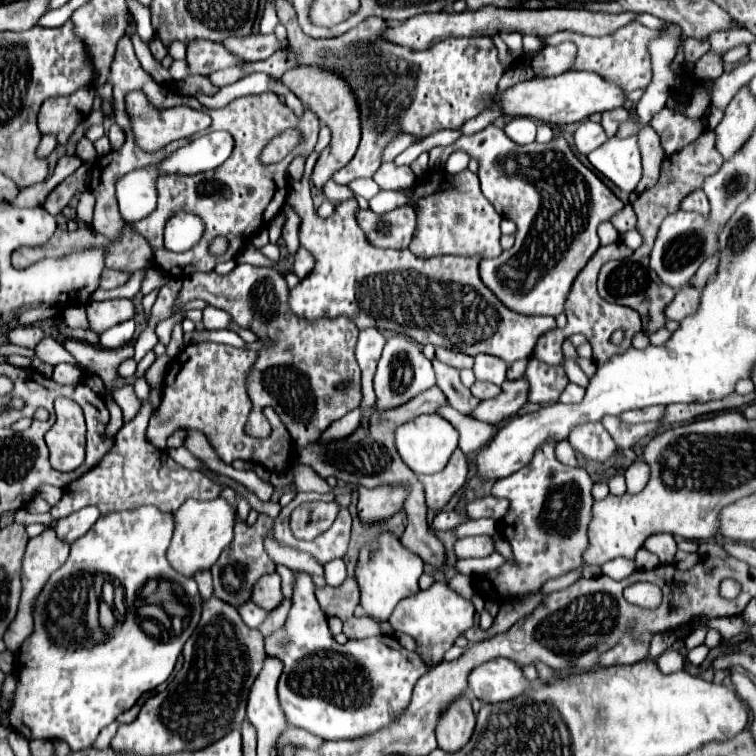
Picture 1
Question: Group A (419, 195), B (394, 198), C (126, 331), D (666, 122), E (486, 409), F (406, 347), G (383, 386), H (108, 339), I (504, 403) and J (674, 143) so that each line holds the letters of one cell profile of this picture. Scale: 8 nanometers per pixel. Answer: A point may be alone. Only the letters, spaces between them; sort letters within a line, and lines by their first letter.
A
B
C H
D J
E I
F G

